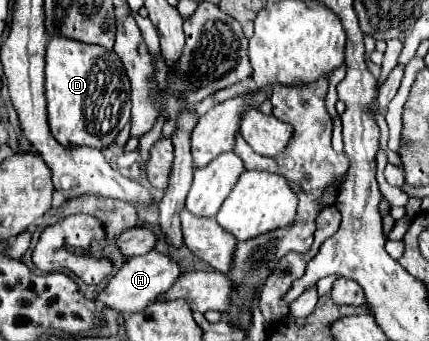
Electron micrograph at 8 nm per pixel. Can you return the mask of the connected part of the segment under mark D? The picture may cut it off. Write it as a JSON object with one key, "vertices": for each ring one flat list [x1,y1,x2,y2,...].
{"vertices":[[51,38,45,54,45,98,47,98,47,118,49,128,55,140,65,146,91,146,97,150,105,150,115,144,117,134,131,118,131,88,125,68,117,54,111,54,103,46,81,46,81,42,69,42,69,38]]}

